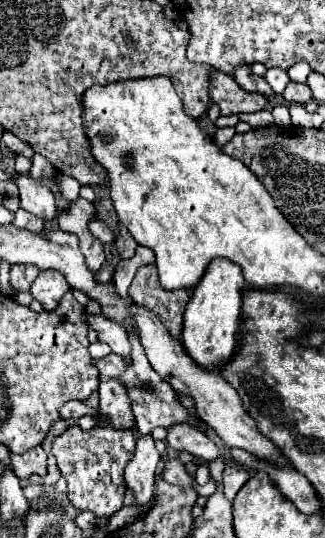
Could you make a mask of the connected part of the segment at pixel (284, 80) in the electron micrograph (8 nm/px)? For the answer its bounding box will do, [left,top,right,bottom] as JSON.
[264,68,290,94]

